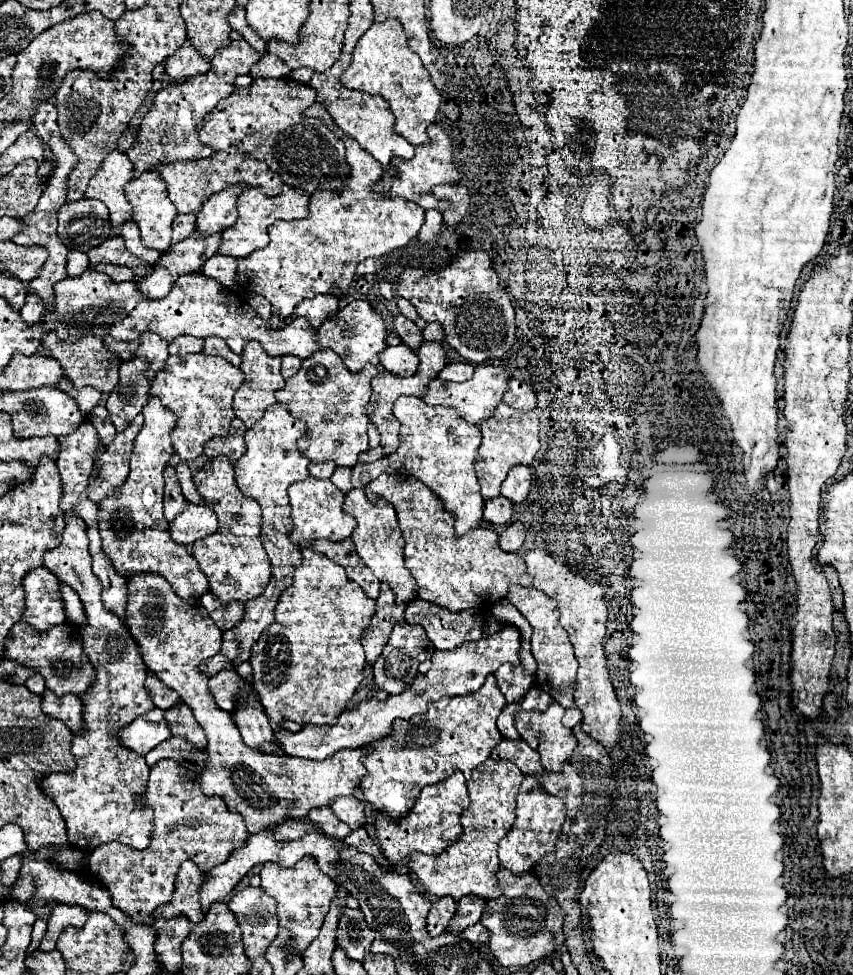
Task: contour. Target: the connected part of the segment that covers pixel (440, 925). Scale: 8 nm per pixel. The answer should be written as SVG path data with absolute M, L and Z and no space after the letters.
M450 896L440 898L438 902L434 902L430 914L428 914L428 932L430 936L438 936L442 932L446 932L454 912L456 912L456 902Z

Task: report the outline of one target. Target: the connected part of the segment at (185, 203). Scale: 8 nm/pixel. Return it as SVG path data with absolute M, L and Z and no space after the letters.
M230 146L228 150L214 152L212 158L190 160L190 162L170 162L170 164L160 164L152 170L156 170L168 184L168 196L180 214L198 214L202 204L212 194L222 192L224 188L234 184L240 184L244 188L264 188L264 194L268 198L278 196L282 192L282 180L276 172L268 170L268 166L262 160L254 160L254 158L248 158L246 154L240 154L234 146Z

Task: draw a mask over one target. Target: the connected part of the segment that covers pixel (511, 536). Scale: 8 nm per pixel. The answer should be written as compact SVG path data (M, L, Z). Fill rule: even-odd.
M522 522L508 524L500 534L500 548L506 552L518 552L524 542L524 526Z

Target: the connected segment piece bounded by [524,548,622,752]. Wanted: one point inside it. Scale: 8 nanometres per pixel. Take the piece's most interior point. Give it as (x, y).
(584, 613)

